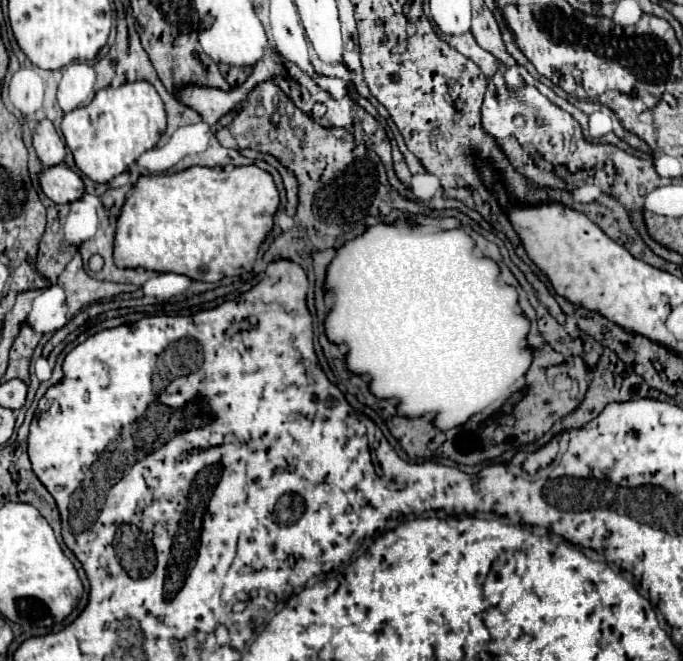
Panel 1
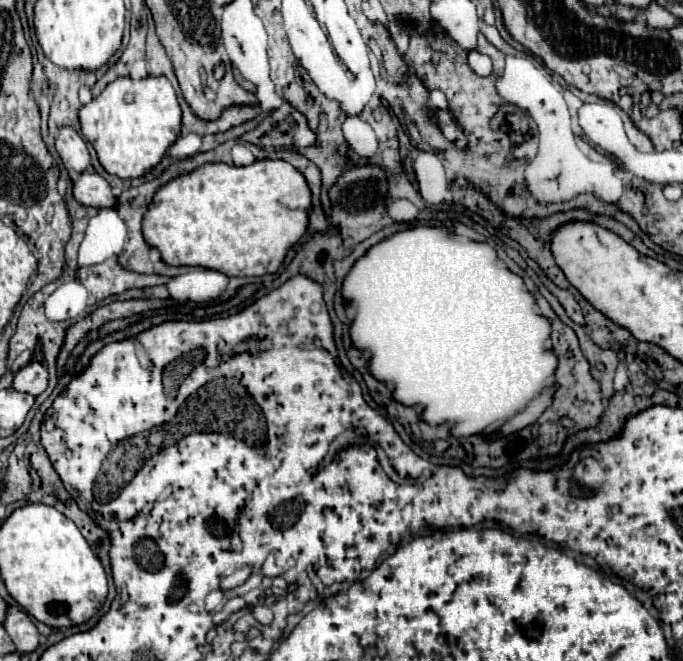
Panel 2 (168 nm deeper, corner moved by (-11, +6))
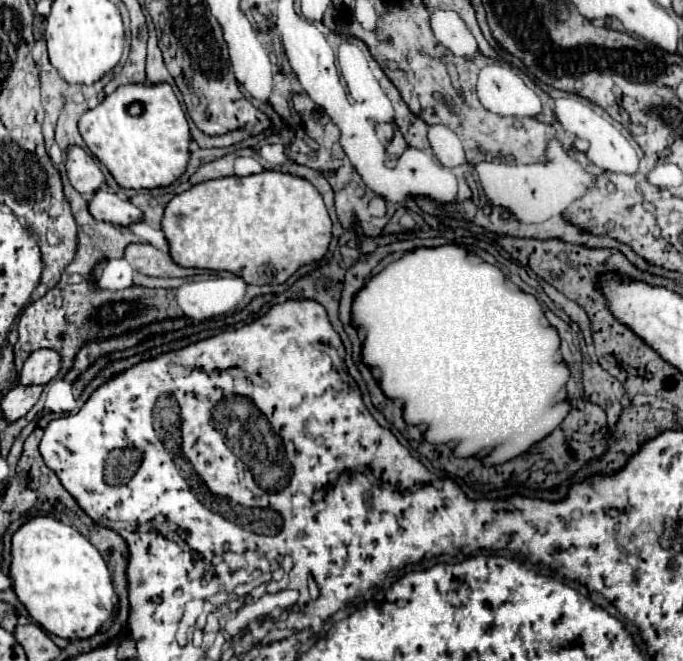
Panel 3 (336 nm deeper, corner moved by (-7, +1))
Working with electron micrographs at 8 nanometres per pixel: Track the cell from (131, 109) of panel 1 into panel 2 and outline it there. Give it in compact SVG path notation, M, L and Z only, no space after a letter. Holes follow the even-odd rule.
M122 77L84 105L78 113L82 135L96 149L98 161L106 173L120 179L140 177L152 169L168 151L168 145L180 135L180 105L174 87L166 77L130 79Z

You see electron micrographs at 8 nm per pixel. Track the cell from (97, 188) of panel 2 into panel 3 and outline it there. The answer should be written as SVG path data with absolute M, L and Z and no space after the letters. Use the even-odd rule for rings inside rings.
M98 190L92 200L88 202L90 214L96 220L110 222L114 226L130 226L136 222L142 222L144 214L140 208L136 208L130 200L122 200L116 194L104 190Z

